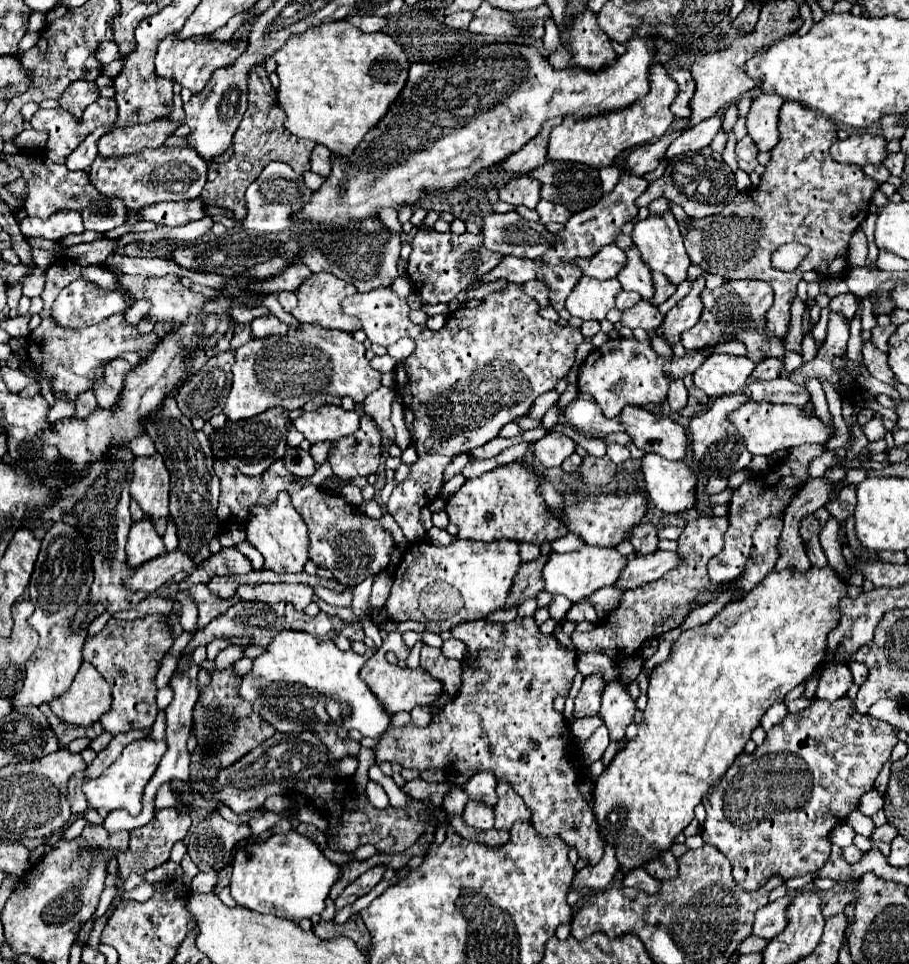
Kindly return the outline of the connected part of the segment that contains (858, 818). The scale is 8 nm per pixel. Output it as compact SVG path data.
M854 811L852 815L849 815L848 819L846 819L846 823L850 823L857 834L865 837L870 837L875 829L872 819L868 816L864 816L860 811Z

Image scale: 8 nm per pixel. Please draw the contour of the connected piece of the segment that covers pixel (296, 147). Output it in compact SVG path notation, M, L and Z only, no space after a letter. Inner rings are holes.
M258 65L250 73L250 93L248 93L248 111L244 113L244 119L238 125L238 131L234 133L234 153L230 161L226 163L210 163L208 165L208 181L202 191L202 199L212 203L214 207L230 209L234 213L236 221L244 221L246 217L246 199L244 193L248 185L260 175L262 167L270 161L284 161L290 163L296 173L310 171L310 153L314 151L316 143L294 137L290 131L286 131L284 121L286 113L274 105L276 89L270 85L270 79L266 75L264 65Z

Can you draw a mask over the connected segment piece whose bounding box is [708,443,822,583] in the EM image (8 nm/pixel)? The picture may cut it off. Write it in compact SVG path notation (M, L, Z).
M800 445L788 451L788 459L782 461L778 467L774 467L772 471L754 477L750 481L746 481L740 489L734 491L734 497L730 501L730 511L728 511L728 519L730 519L730 527L724 533L724 549L712 557L708 561L708 575L712 583L726 583L736 579L742 571L746 561L750 559L750 551L752 551L752 533L758 527L758 521L770 517L770 515L782 515L786 505L790 503L790 499L796 495L796 491L806 483L808 479L808 465L814 457L822 455L822 445Z

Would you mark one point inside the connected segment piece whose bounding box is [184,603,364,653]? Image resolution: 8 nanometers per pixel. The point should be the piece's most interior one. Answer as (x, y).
(259, 621)

